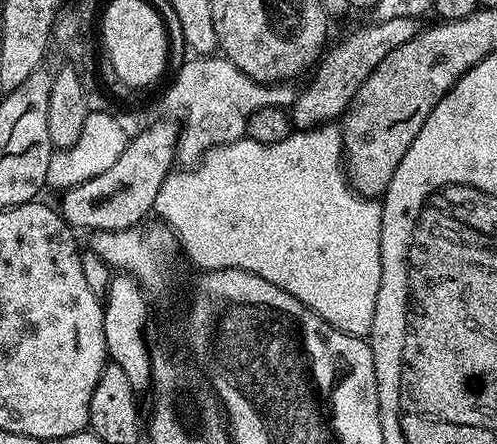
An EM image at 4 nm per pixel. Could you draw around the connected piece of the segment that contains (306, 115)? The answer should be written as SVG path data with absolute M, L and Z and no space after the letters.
M394 17L391 21L372 21L369 27L358 28L341 43L333 42L321 54L311 72L312 80L309 81L308 88L297 94L296 102L290 108L293 128L310 131L314 127L323 127L326 123L339 120L352 106L358 89L362 89L366 77L374 73L382 57L394 53L398 45L406 45L406 41L413 39L421 29L422 23L419 18Z

